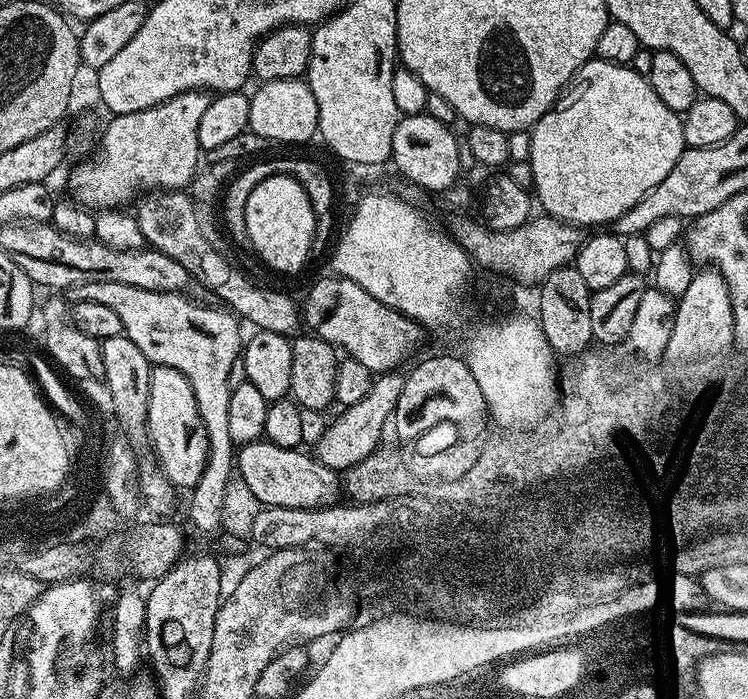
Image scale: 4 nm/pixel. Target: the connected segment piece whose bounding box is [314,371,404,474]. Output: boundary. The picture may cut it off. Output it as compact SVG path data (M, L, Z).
M399 371L385 372L381 380L384 380L381 384L380 381L373 383L366 398L362 398L357 404L347 405L341 411L344 413L317 438L314 451L316 460L340 474L362 462L371 452L381 447L380 435L393 419L396 403L402 394L404 376Z

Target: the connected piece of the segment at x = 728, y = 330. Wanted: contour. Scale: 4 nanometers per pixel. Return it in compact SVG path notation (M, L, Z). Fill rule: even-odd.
M700 270L693 275L690 286L686 292L679 296L676 305L676 317L674 326L670 330L667 355L692 356L710 350L723 349L726 344L732 344L732 303L728 297L728 283L722 278L722 274L715 270Z

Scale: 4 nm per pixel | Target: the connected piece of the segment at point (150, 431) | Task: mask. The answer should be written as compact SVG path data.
M153 367L150 378L150 400L148 402L147 443L152 443L155 463L173 489L190 490L202 478L202 470L208 457L206 426L200 417L198 402L190 382L178 370Z

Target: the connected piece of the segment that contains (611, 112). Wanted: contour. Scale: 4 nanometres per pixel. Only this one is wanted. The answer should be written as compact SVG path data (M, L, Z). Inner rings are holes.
M599 58L588 60L574 73L560 99L553 104L552 109L539 122L532 125L530 135L532 141L530 142L530 154L527 162L532 168L535 203L539 207L541 204L544 207L541 209L556 220L565 220L568 224L577 226L585 226L584 224L611 225L622 214L626 214L626 210L635 206L647 192L654 190L654 186L658 186L658 182L662 182L662 178L666 178L666 174L670 174L670 170L674 170L674 162L678 162L678 158L684 153L686 147L684 143L684 122L681 113L670 110L670 106L666 106L666 102L662 102L662 98L658 98L658 94L654 94L652 84L648 81L647 76L638 74L629 65L606 62Z

